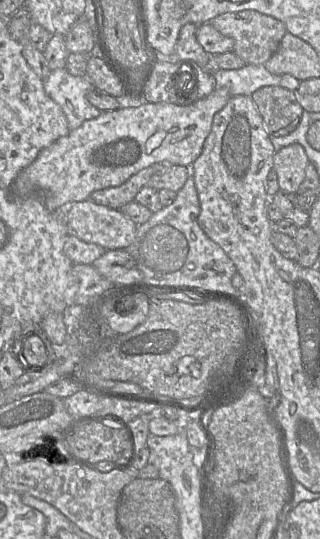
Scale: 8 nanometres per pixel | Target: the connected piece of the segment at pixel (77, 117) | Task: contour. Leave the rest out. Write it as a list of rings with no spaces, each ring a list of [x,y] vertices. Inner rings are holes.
[[[60,68],[52,70],[43,82],[47,95],[62,108],[70,131],[100,115],[101,111],[87,99],[94,86],[86,75],[74,76],[66,68]]]

